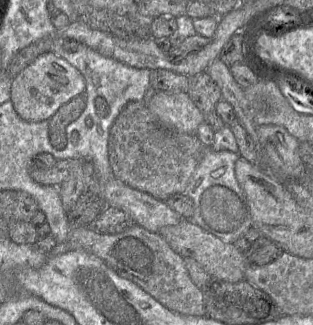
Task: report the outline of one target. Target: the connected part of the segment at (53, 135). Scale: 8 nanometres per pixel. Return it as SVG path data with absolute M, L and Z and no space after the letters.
M85 93L64 104L49 118L50 139L52 144L63 149L66 145L66 126L80 117L86 107Z

